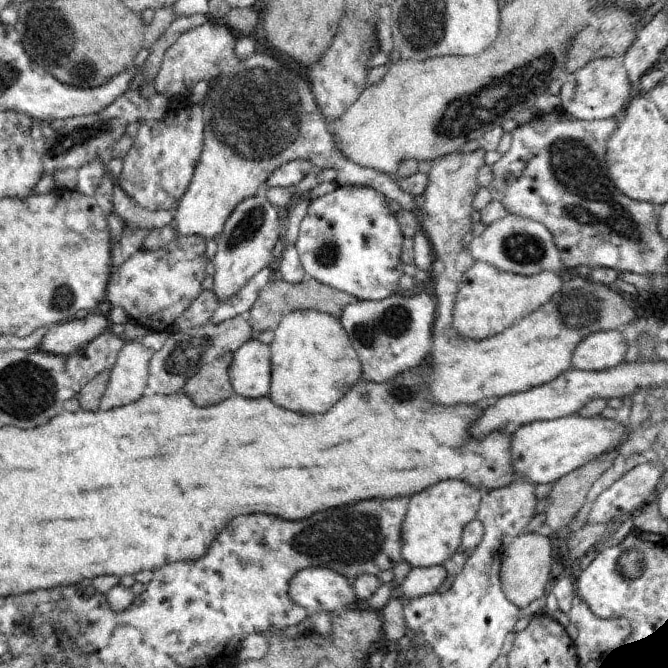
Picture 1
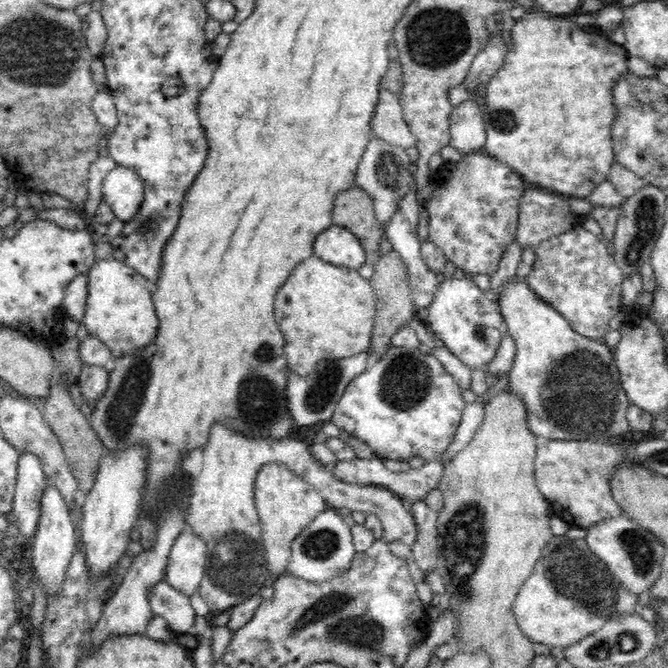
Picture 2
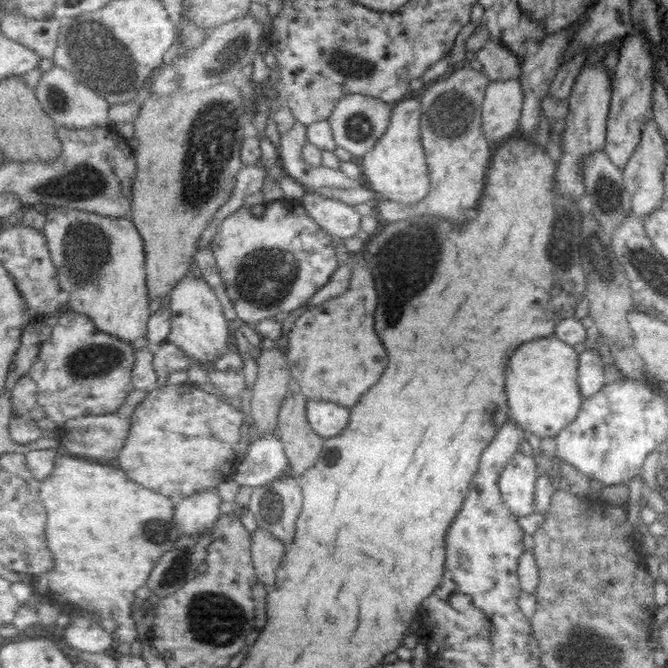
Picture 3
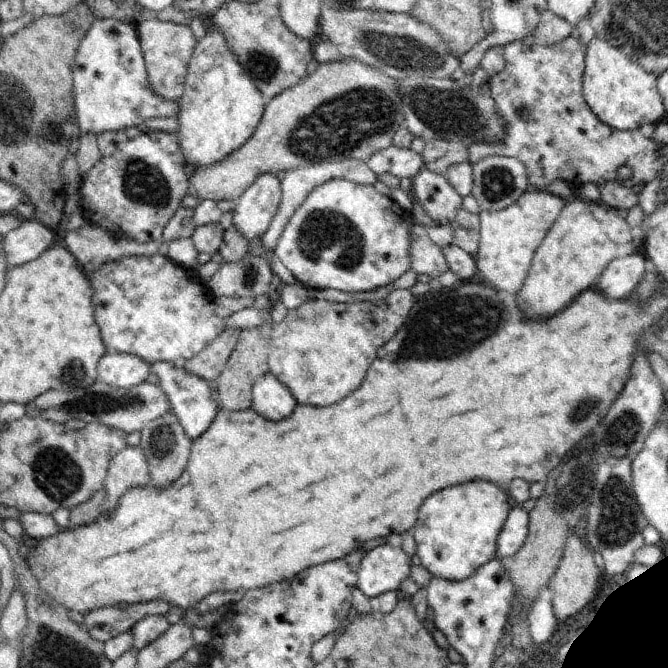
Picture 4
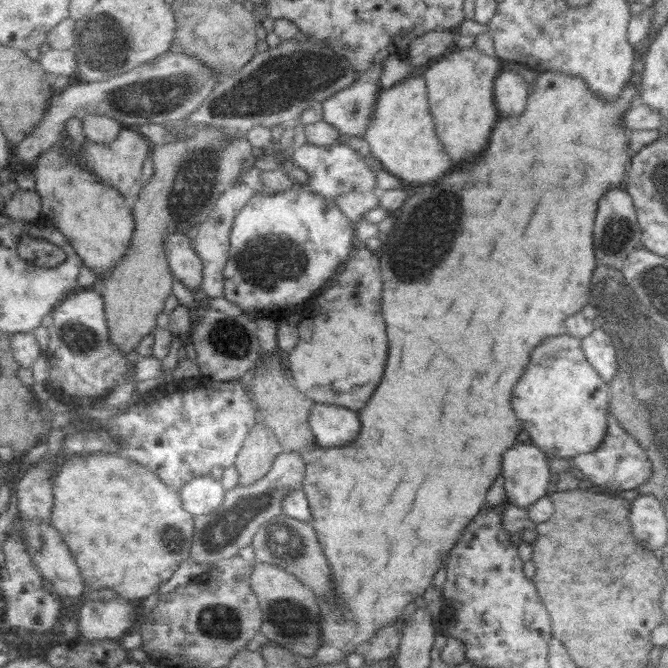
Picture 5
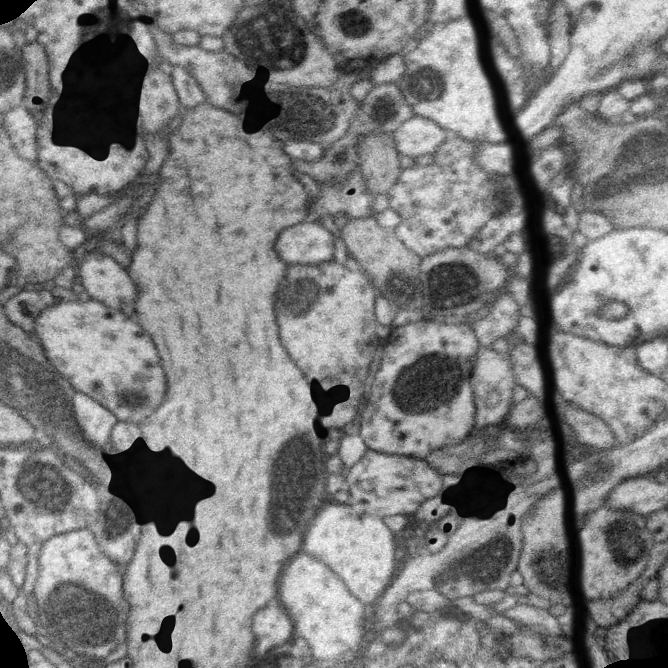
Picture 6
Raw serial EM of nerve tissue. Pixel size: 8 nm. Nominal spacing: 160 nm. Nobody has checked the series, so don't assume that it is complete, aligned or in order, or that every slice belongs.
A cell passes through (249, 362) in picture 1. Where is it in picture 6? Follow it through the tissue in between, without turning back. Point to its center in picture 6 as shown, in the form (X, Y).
(307, 243)

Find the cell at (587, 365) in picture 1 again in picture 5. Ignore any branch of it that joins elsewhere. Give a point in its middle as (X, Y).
(512, 92)

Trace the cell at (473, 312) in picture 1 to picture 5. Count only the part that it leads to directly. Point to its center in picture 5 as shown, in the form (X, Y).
(403, 137)

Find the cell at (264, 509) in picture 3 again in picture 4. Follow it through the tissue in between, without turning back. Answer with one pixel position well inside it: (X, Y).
(166, 448)

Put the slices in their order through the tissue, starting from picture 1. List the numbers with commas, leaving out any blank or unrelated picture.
1, 2, 3, 4, 5, 6

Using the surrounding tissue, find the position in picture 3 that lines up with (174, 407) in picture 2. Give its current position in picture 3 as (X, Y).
(495, 276)

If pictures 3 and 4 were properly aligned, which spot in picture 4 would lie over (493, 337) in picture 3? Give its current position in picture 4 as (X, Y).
(454, 447)

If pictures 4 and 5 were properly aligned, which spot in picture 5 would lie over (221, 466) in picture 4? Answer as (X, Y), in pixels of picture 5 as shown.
(336, 508)

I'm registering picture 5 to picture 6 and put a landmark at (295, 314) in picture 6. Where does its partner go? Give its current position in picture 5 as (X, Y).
(375, 369)

